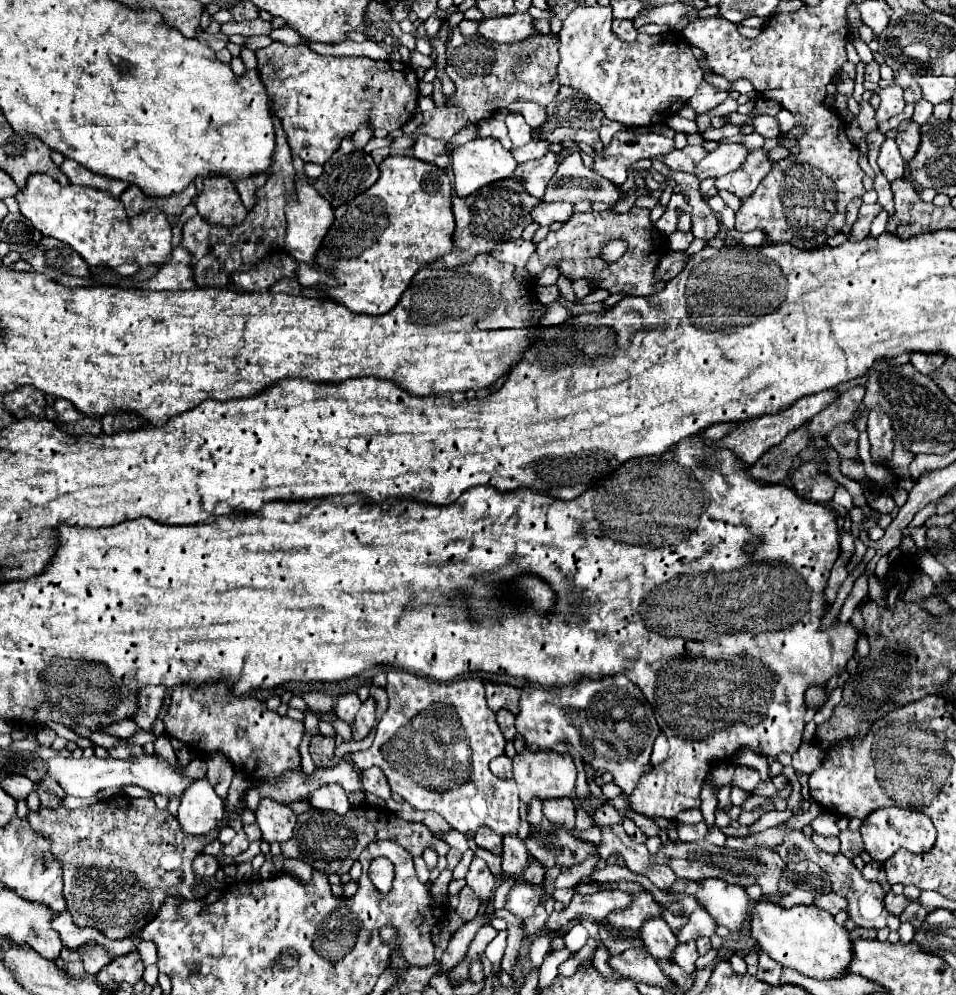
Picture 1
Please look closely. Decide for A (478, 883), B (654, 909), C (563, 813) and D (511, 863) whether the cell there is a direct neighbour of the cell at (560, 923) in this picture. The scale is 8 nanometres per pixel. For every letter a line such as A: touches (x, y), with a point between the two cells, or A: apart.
A: apart
B: touches (621, 908)
C: apart
D: apart

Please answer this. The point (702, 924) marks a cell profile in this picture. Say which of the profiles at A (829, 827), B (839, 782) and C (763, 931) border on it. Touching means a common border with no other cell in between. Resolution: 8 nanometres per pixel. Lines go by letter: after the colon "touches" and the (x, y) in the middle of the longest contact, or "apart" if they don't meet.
A: apart
B: apart
C: apart

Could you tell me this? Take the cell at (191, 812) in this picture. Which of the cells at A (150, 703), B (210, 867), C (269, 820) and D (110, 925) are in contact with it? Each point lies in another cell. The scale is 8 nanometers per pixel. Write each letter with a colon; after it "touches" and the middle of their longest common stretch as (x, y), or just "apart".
A: apart
B: apart
C: apart
D: touches (192, 834)

